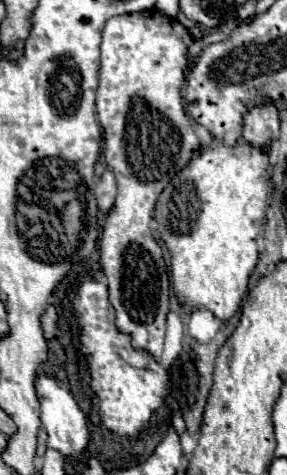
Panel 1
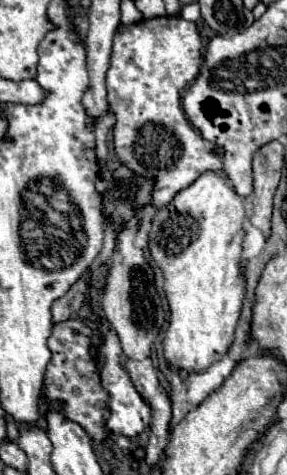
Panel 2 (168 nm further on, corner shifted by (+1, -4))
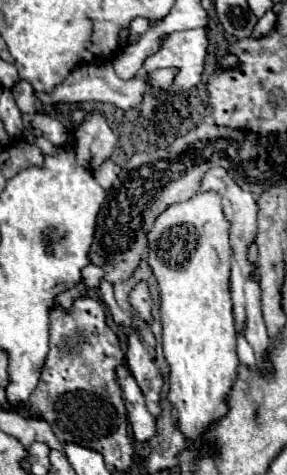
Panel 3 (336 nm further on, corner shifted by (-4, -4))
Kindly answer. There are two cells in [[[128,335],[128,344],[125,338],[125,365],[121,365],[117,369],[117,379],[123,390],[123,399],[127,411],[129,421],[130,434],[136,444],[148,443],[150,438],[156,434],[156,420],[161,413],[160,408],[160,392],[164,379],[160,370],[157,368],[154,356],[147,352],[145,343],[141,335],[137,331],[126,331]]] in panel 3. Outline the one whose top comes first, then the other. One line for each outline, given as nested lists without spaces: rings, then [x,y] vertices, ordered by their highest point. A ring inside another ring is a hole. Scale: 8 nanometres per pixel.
[[[128,330],[125,334],[128,335],[128,344],[125,338],[124,348],[127,369],[142,390],[148,410],[152,416],[157,417],[161,413],[160,392],[164,379],[153,359],[154,356],[147,352],[141,335],[133,330]]]
[[[121,365],[117,369],[117,379],[123,390],[123,399],[129,421],[130,434],[136,444],[148,443],[150,438],[156,434],[157,417],[146,406],[144,394],[134,381],[127,365]]]

